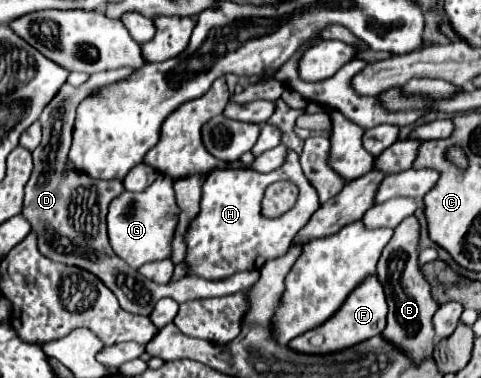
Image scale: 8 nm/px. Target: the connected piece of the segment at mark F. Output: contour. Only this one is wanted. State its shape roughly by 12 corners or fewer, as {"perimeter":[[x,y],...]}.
{"perimeter":[[366,279],[322,327],[292,339],[306,355],[330,355],[380,335],[384,289]]}

